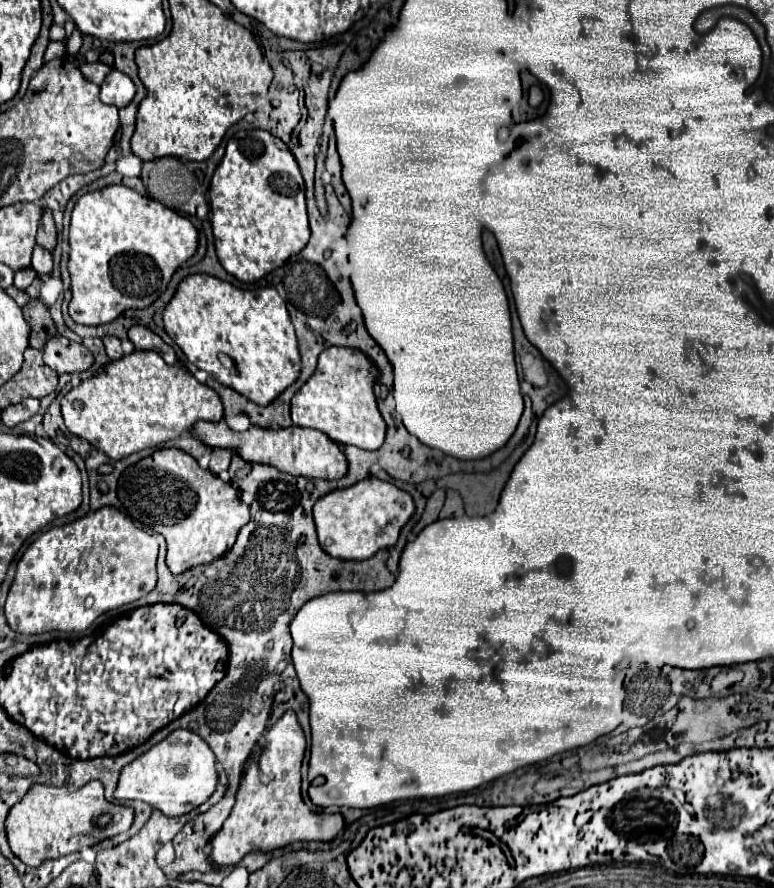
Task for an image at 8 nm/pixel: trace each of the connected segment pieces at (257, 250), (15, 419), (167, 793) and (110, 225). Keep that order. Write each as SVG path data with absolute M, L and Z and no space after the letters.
M263 129L239 131L229 139L225 157L213 173L209 193L211 193L211 215L213 215L211 223L213 223L219 261L227 273L231 273L243 283L255 283L273 269L281 267L291 255L299 253L311 237L301 169L291 149L269 131Z
M23 399L17 405L9 405L1 411L1 421L7 427L15 427L27 419L31 419L39 411L39 399Z
M187 729L173 731L167 739L151 747L147 753L131 761L127 769L123 769L119 777L119 785L115 789L117 801L143 801L151 807L159 809L169 817L187 815L205 803L217 787L217 769L215 769L215 753L211 747L195 733Z
M109 185L99 191L83 195L71 215L69 231L69 273L71 273L71 293L69 315L81 325L105 325L117 319L127 309L145 309L155 299L159 299L173 273L195 255L199 243L199 233L195 225L181 213L165 207L163 203L145 197L125 185Z

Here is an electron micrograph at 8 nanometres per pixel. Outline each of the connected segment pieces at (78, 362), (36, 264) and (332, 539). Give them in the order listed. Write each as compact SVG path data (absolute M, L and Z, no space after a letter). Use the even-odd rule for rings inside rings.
M59 337L47 345L43 351L47 367L51 367L57 375L61 373L81 373L87 371L95 359L89 349L85 349L81 343L69 341L67 337Z
M37 245L35 253L33 253L33 259L31 259L31 267L39 275L51 275L51 271L53 271L53 257L51 257L51 253L47 253L45 249L41 249Z
M367 477L351 489L327 493L313 507L317 535L323 551L343 561L363 561L373 557L379 549L395 547L401 529L415 513L415 503L409 493L397 489L393 483Z

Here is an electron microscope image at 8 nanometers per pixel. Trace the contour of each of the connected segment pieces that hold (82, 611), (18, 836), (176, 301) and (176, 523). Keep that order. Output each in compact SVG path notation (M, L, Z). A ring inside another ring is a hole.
M103 507L91 511L85 517L67 523L63 527L53 527L43 533L25 553L17 565L15 581L9 589L5 603L5 617L15 633L39 635L49 631L83 633L93 621L113 609L133 603L153 591L157 583L155 561L159 553L159 543L153 535L137 529L129 517L125 517L115 507Z
M89 781L87 787L69 791L35 783L29 793L9 811L5 821L9 847L25 865L39 867L43 861L77 853L83 847L93 847L127 831L133 823L133 809L119 803L109 803L103 797L103 785Z
M205 273L189 275L165 307L163 321L167 335L195 367L257 405L269 405L299 379L301 355L297 337L285 301L273 287L241 291ZM219 353L227 353L233 359L233 369L221 365Z
M179 449L155 451L125 469L119 477L117 495L135 521L167 539L167 565L173 575L225 555L233 547L239 529L249 523L249 507L241 503L239 489L201 469L191 455Z

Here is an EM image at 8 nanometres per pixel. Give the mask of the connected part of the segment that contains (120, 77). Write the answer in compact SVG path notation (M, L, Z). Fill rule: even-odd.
M113 69L103 85L101 85L101 99L107 103L107 105L115 105L115 107L127 107L135 97L135 85L133 81L125 75L125 73L119 73L117 69Z

